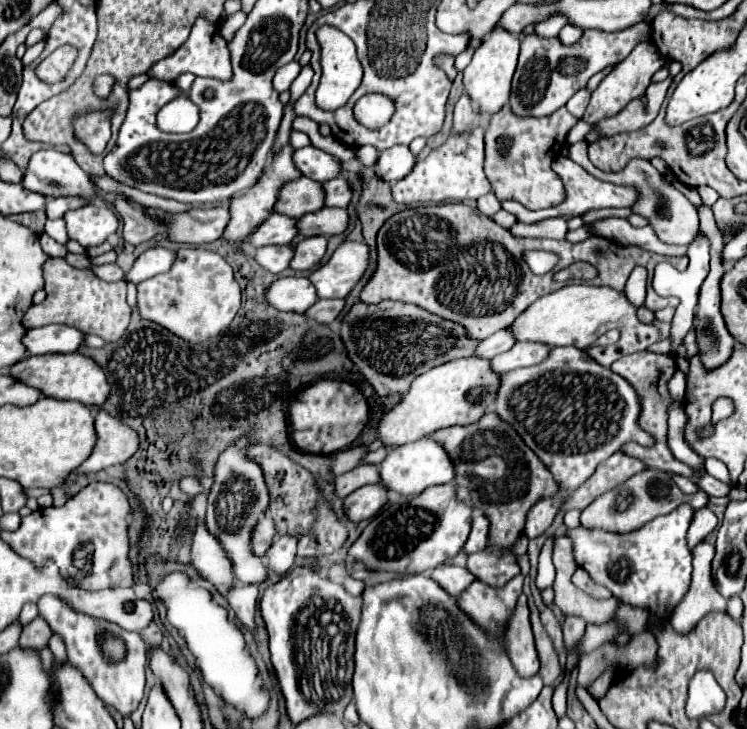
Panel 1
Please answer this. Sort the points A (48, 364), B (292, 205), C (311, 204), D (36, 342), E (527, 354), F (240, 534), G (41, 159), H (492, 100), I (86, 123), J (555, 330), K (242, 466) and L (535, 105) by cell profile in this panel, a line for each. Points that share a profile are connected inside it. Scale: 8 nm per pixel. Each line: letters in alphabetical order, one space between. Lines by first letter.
A
B C
D
E
F K
G
H
I
J
L

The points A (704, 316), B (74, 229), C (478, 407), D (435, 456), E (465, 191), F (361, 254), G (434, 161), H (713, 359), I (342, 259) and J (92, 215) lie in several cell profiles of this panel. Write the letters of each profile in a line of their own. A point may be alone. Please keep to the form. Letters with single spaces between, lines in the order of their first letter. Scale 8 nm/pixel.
A H
B J
C
D
E G
F I

